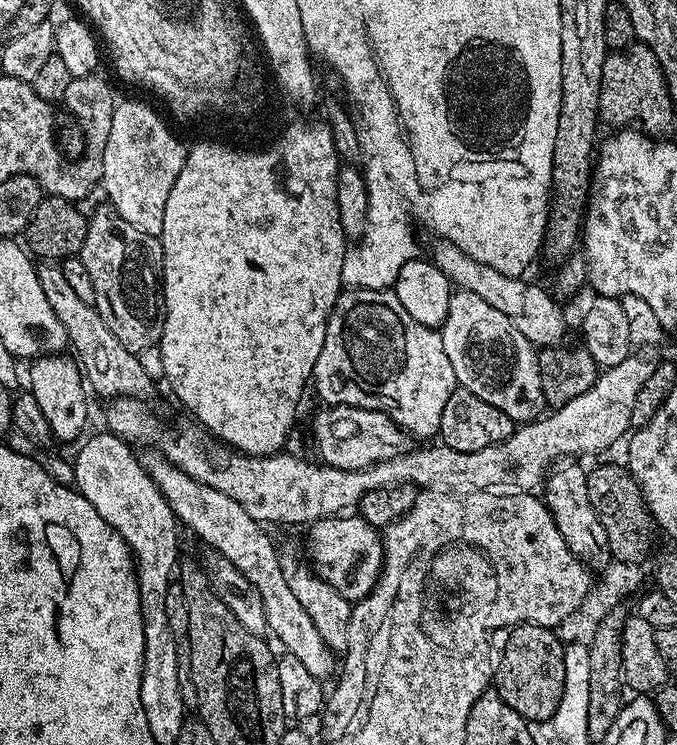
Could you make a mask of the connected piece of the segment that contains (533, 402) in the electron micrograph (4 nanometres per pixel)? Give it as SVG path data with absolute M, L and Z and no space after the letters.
M453 291L449 300L448 317L443 322L440 337L446 350L446 358L450 358L450 366L454 366L459 387L470 390L470 394L478 394L478 398L482 398L482 402L490 402L490 406L498 406L498 410L505 412L514 422L541 419L546 405L538 374L537 349L524 337L522 330L514 326L511 318L502 314L502 310L494 310L490 302L478 298L478 294L473 292Z

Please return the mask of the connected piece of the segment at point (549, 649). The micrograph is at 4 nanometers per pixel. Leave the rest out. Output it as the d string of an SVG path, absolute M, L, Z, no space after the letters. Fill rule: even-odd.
M518 624L511 629L504 653L499 653L494 668L494 691L506 706L513 708L522 719L529 722L549 720L558 710L564 697L565 641L550 628L541 624ZM500 660L500 664L499 664Z

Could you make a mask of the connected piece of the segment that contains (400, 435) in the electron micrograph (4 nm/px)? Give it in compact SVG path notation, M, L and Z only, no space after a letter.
M332 406L324 411L328 412L322 413L316 420L316 444L320 447L319 459L327 467L358 472L387 460L397 460L411 449L408 447L411 446L413 437L394 423L385 412L339 406Z

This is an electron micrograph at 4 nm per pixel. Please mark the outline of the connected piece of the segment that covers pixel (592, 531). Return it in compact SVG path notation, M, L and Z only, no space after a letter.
M572 464L569 468L560 468L551 473L546 480L548 486L548 496L546 503L551 512L556 525L566 546L576 555L577 560L589 570L604 570L613 563L613 556L610 550L610 542L607 541L606 531L602 528L602 523L598 520L598 515L591 505L590 496L587 493L587 480L585 469L580 469L578 465Z

